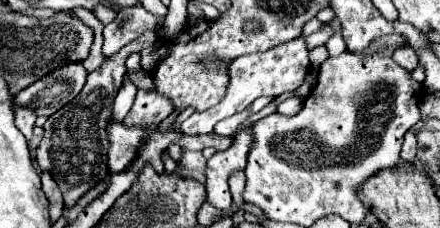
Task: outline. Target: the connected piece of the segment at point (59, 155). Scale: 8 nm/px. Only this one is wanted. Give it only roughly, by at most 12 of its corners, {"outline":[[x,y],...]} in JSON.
{"outline":[[143,32],[87,76],[49,120],[37,148],[41,172],[73,208],[105,180],[111,104]]}

